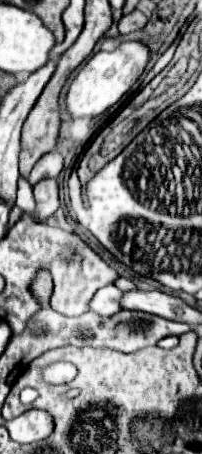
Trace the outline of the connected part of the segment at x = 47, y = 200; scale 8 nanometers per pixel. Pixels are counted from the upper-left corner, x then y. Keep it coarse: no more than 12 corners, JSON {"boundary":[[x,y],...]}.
{"boundary":[[44,178],[34,186],[36,216],[46,220],[58,206],[58,182]]}

